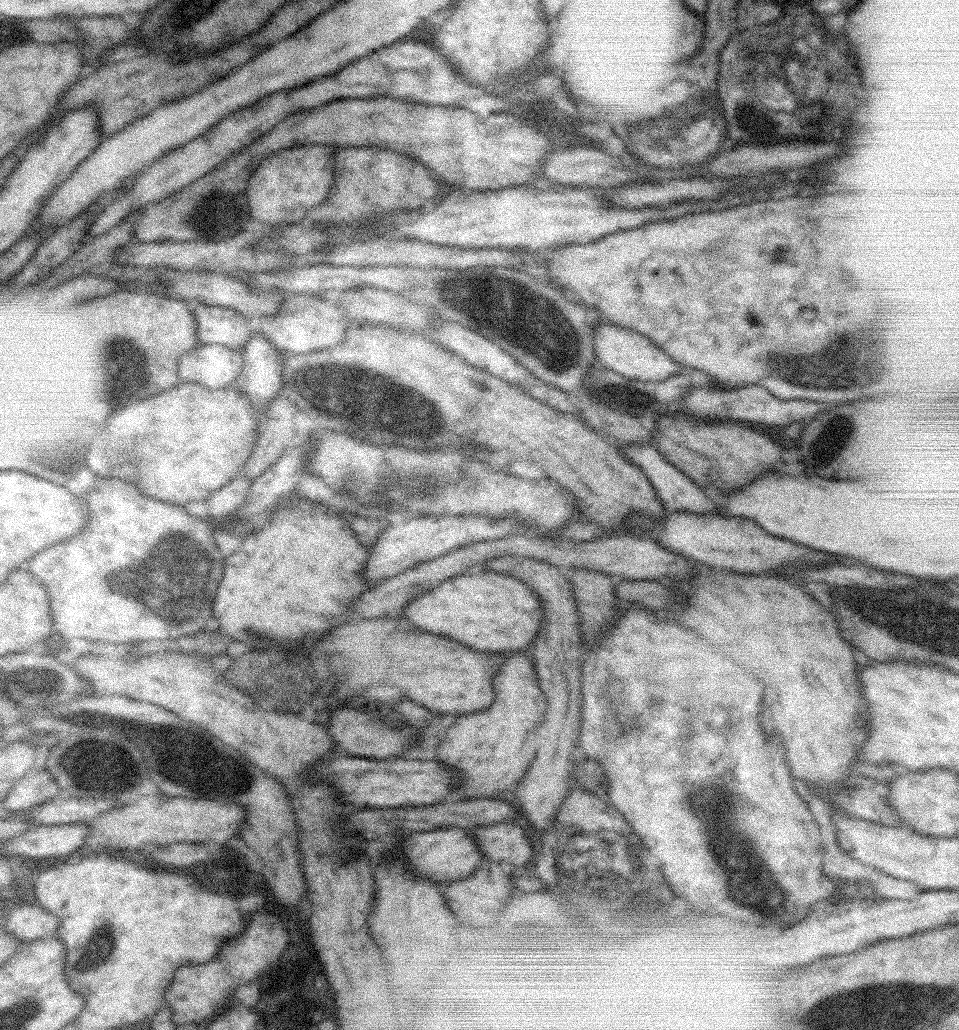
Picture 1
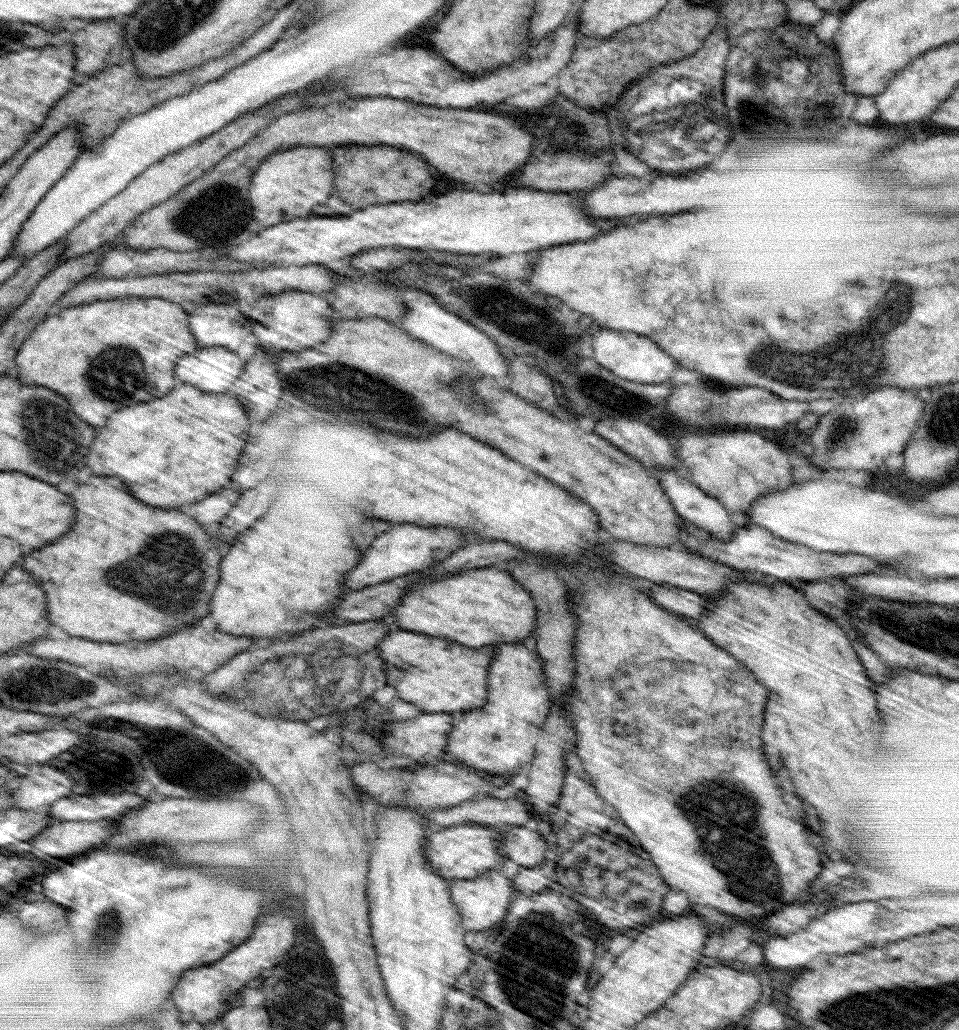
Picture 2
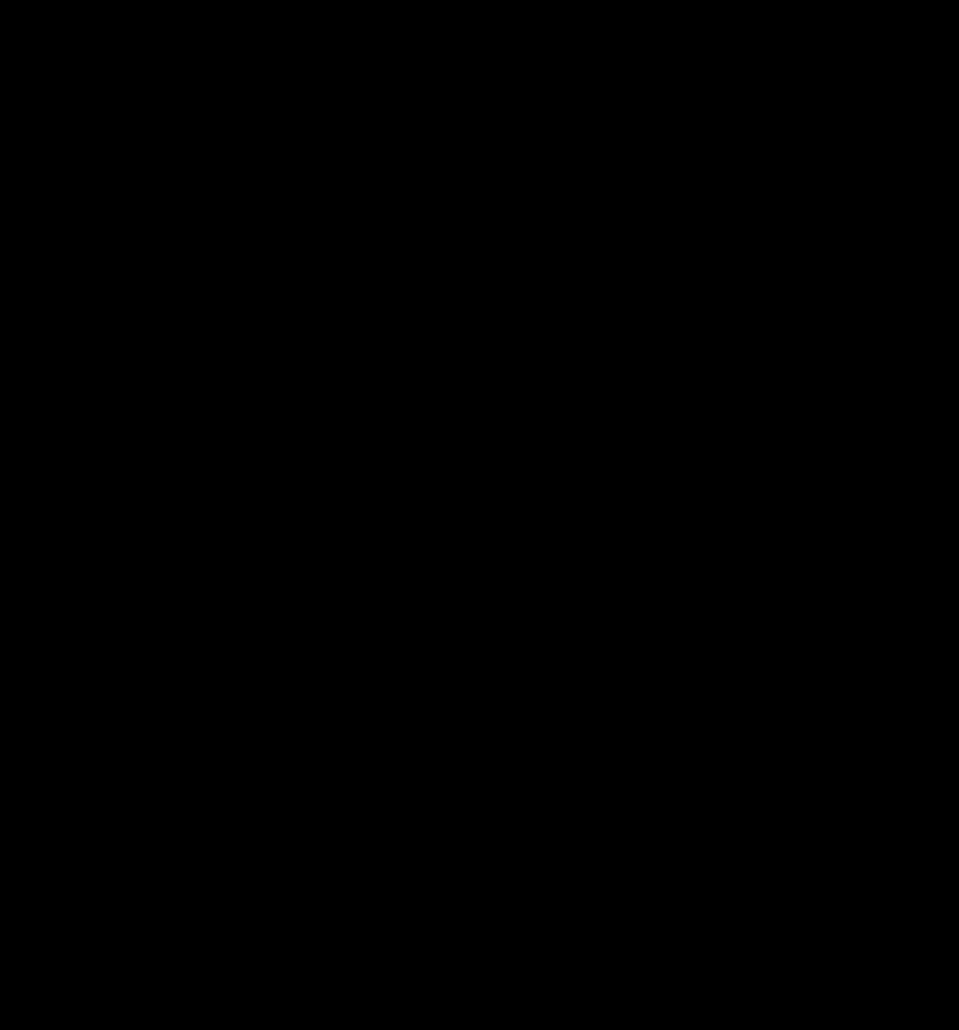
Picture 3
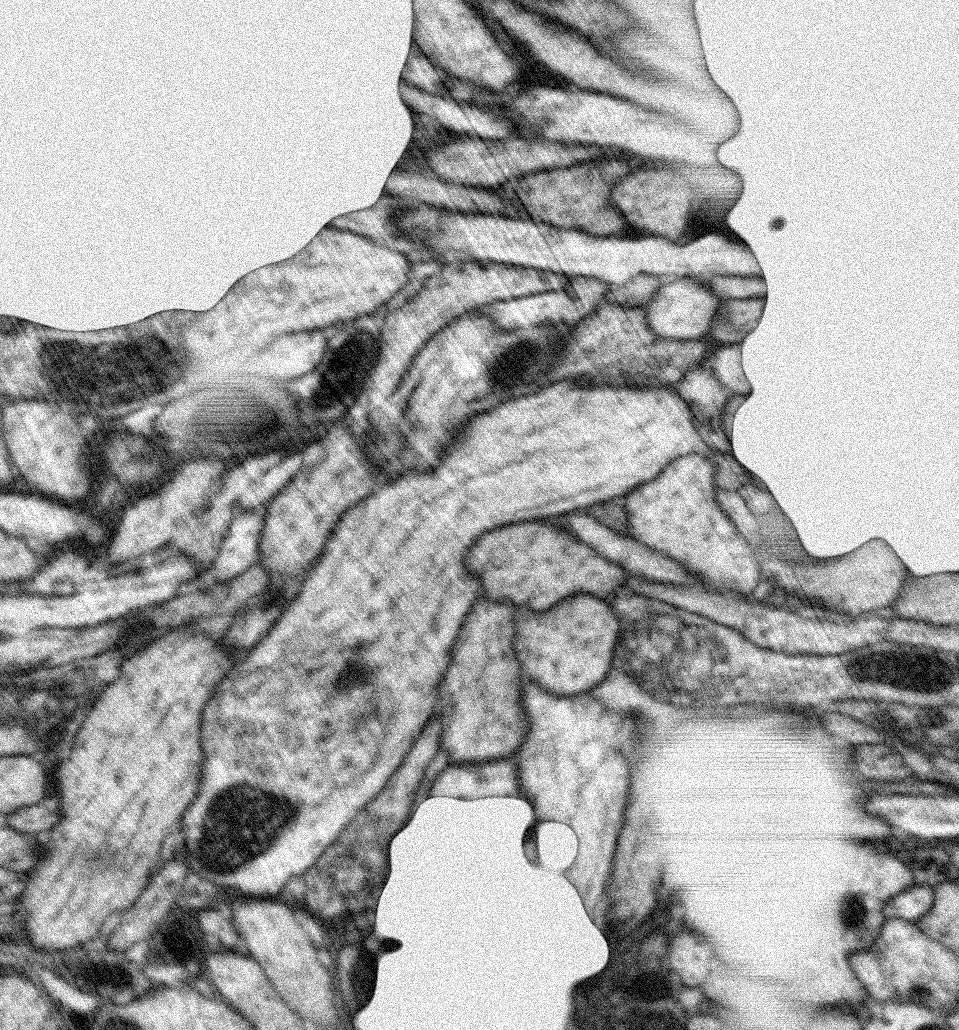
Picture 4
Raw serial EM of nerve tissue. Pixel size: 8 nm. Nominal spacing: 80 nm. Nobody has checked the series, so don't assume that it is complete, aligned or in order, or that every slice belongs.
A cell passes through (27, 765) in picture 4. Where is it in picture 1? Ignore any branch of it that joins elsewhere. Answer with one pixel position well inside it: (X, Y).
(933, 804)

